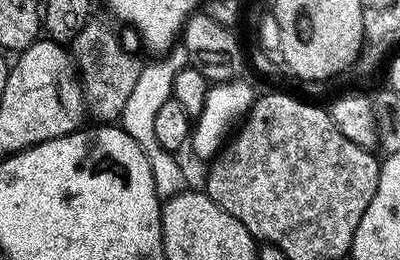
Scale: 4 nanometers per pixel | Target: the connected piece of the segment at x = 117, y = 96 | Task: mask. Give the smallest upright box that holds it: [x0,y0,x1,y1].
[70,17,142,121]

